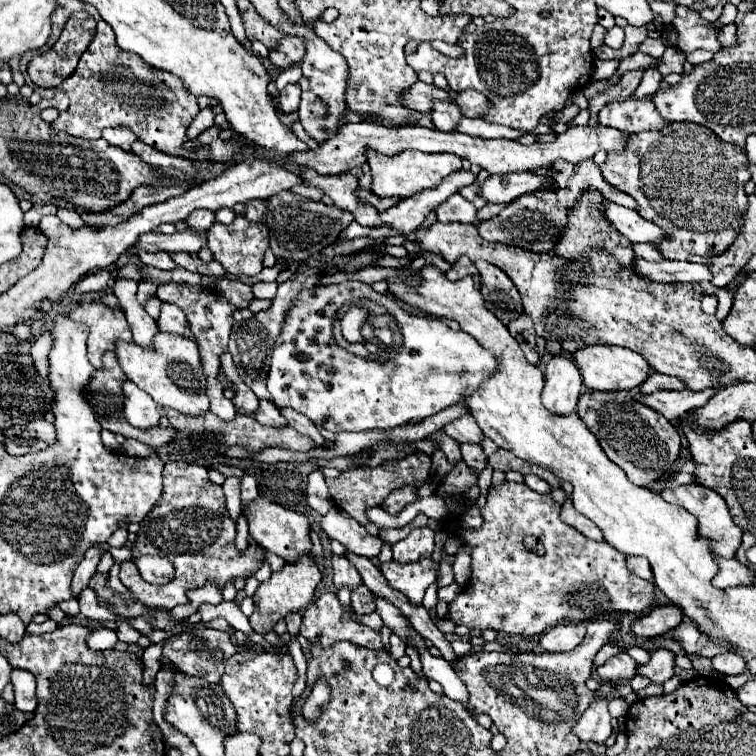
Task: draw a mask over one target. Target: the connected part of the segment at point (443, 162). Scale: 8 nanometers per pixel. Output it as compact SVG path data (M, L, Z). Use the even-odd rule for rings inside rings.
M369 151L369 167L373 177L373 193L379 197L411 197L415 193L421 193L425 189L435 189L441 185L445 177L455 173L455 169L461 169L461 157L451 153L421 153L421 151L405 151L395 157L379 155L375 151Z

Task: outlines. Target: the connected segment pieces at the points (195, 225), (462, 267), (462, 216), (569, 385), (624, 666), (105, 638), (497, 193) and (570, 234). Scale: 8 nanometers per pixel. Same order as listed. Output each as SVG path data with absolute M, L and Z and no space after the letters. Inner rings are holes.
M197 209L193 211L187 219L187 229L197 229L197 231L207 231L213 223L215 223L215 213L207 211L207 209Z
M459 257L457 263L451 267L451 271L447 273L449 281L459 281L461 277L473 277L473 281L479 285L479 273L477 273L477 267L473 265L473 261L469 257Z
M459 193L451 195L447 201L443 201L441 205L437 205L435 213L437 213L437 219L441 223L451 223L451 221L477 223L477 209L473 207L471 201L467 201Z
M553 355L545 365L545 389L543 405L557 415L573 413L583 391L581 373L575 361L567 355Z
M623 651L623 653L607 659L607 663L597 669L597 675L603 681L629 681L635 675L639 675L637 669L639 669L639 663L633 657L629 657L629 653Z
M99 627L95 629L89 639L87 639L87 645L95 651L103 651L103 649L113 649L115 643L117 643L117 633L113 629L105 629L105 627Z
M511 173L511 175L491 175L483 183L479 195L485 197L489 203L509 205L509 201L515 201L517 197L539 189L553 189L553 181L537 173Z
M589 187L585 191L585 195L577 201L577 205L571 209L569 213L569 223L567 223L567 231L563 233L563 237L559 239L557 247L553 249L557 255L565 257L565 259L577 259L581 257L581 253L585 249L601 249L601 251L607 251L611 253L621 267L629 267L635 259L633 255L633 249L631 249L631 241L621 237L621 233L609 225L609 221L605 221L605 217L601 215L601 193L595 191L593 187Z

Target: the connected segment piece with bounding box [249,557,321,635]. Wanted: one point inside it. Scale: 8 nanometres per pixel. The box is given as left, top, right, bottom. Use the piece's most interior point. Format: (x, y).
(291, 590)

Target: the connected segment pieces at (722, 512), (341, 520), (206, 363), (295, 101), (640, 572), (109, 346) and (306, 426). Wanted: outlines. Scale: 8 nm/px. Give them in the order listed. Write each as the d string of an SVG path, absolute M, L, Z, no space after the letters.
M689 483L689 485L683 485L683 487L675 487L675 489L663 489L661 497L665 501L669 501L669 503L677 503L677 505L685 507L689 513L693 513L697 517L699 533L713 541L713 553L717 553L719 557L727 557L727 559L735 557L735 553L737 553L737 549L741 545L743 531L731 519L727 503L725 503L725 499L721 499L719 493L713 493L713 489L707 489L707 487L699 485L699 483Z
M331 507L329 513L321 519L321 529L329 535L329 539L337 539L355 555L373 559L381 553L383 541L375 535L367 535L365 527L353 521L353 517L347 517L343 509Z
M163 283L157 287L157 297L165 303L173 303L173 305L179 305L185 315L187 315L187 321L189 321L189 327L197 339L197 345L199 345L199 355L201 355L201 363L203 363L203 369L205 369L205 375L207 375L207 395L209 395L209 401L211 401L211 411L225 419L225 421L231 421L237 411L233 407L233 403L229 399L223 397L223 385L221 381L217 381L217 371L219 371L219 357L221 353L227 351L227 341L229 341L229 333L231 333L231 327L233 327L233 311L237 309L235 305L231 305L223 295L217 295L217 293L205 293L199 289L199 285L179 285L179 283Z
M287 85L281 93L279 93L279 105L283 113L295 113L299 109L299 95L301 89L297 85Z
M627 557L627 567L633 575L641 577L641 579L647 579L651 581L653 579L653 573L651 573L651 567L649 567L649 561L645 557Z
M79 301L69 313L73 321L81 321L89 327L87 349L89 361L95 369L101 369L101 357L105 351L115 351L115 341L133 341L123 311L109 309L97 301Z
M279 409L281 411L281 415L289 421L289 425L293 427L293 429L297 429L299 433L303 433L303 435L307 435L307 437L311 437L315 443L323 443L323 437L321 437L321 433L317 431L317 427L313 425L313 421L309 421L305 415L301 415L301 413L297 413L297 411L293 411L293 409Z

